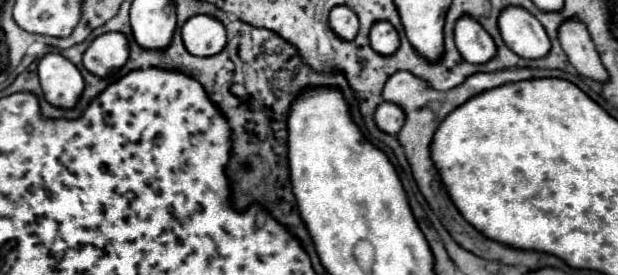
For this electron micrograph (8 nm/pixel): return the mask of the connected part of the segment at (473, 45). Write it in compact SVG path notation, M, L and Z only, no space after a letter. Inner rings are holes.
M461 16L457 20L455 44L457 44L457 50L461 52L461 56L473 64L483 64L495 56L493 38L471 16Z

